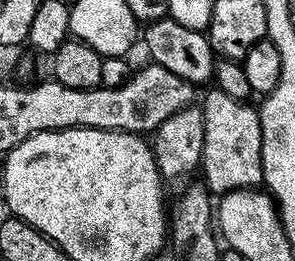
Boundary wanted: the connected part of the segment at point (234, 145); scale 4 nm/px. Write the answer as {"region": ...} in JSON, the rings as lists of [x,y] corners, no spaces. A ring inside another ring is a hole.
{"region":[[[209,89],[204,91],[205,99],[199,102],[204,129],[199,170],[205,173],[204,185],[213,196],[260,187],[265,181],[260,109],[256,105],[249,106],[248,101],[235,100],[235,96],[227,96],[227,92],[222,90]]]}

